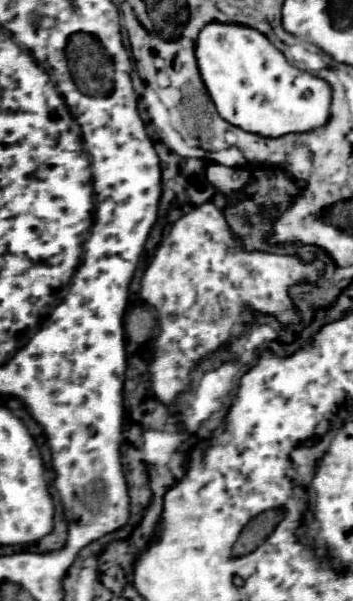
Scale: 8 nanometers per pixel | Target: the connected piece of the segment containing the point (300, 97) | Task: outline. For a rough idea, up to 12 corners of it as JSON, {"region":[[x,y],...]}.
{"region":[[208,22],[218,114],[278,138],[328,120],[330,86],[256,28]]}

